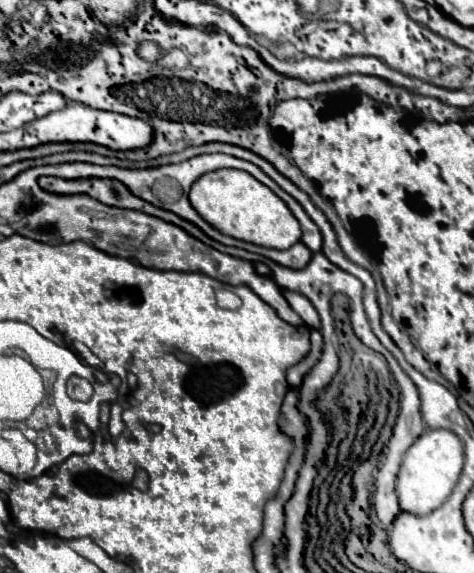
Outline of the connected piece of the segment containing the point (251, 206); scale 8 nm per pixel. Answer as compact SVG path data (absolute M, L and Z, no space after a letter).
M214 170L200 176L188 194L192 208L218 232L264 248L290 248L300 242L300 224L288 206L264 184L242 170Z

